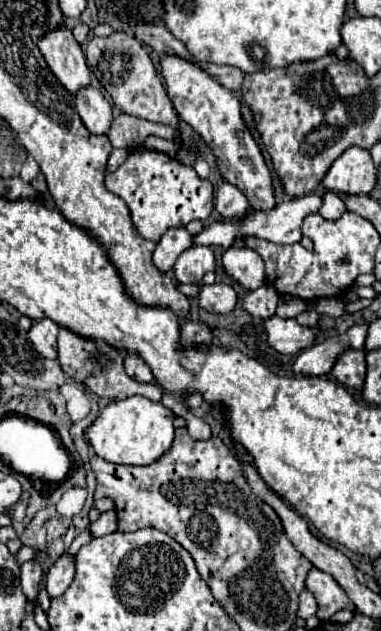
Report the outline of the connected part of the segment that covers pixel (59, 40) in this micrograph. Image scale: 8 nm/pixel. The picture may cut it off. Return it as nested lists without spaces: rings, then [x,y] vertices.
[[[66,24],[60,26],[60,30],[52,30],[52,34],[40,38],[38,48],[44,54],[54,76],[70,94],[76,94],[78,88],[90,84],[86,56]]]

